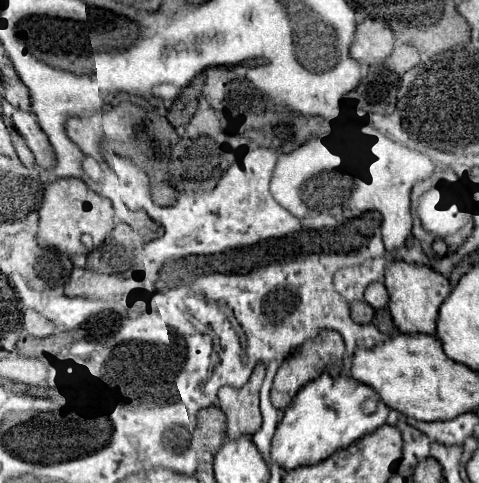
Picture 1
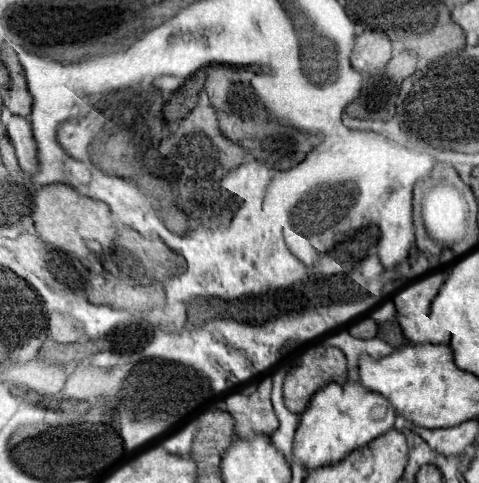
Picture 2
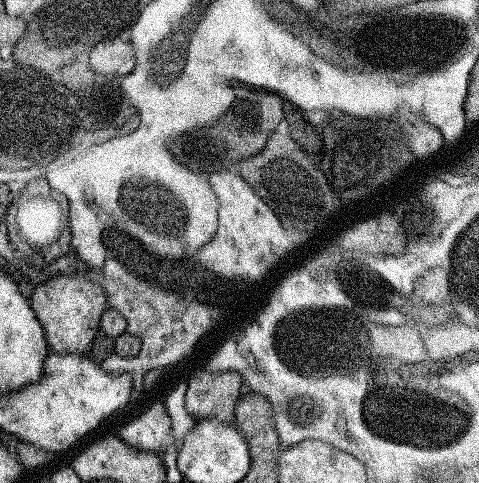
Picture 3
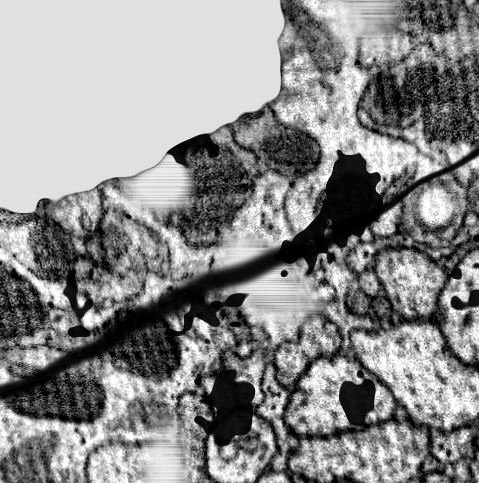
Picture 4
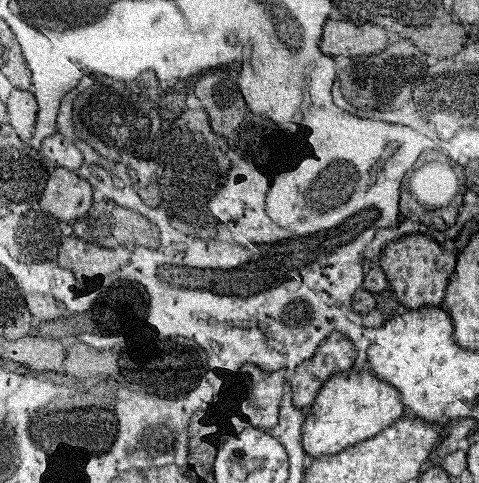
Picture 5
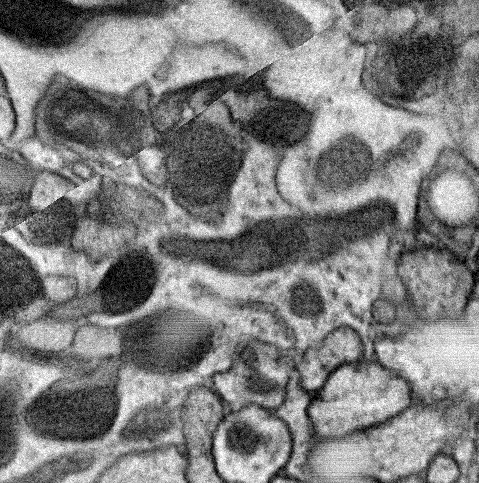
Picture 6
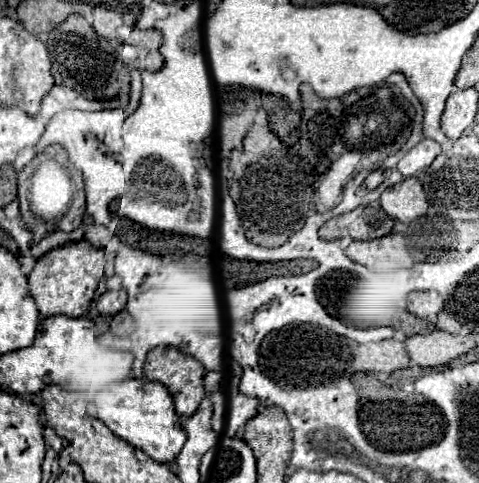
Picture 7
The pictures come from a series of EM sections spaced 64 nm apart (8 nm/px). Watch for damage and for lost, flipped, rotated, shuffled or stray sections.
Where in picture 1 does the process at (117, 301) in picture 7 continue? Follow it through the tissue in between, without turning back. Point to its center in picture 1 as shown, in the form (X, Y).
(378, 296)

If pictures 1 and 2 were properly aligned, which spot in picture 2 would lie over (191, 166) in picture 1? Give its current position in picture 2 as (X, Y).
(207, 189)

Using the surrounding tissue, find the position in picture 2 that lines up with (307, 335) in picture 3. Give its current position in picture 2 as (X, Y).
(186, 384)

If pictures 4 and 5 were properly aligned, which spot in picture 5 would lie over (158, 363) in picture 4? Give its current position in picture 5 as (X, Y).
(178, 386)

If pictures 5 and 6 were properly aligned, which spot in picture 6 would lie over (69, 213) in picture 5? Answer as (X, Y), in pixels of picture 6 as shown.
(80, 199)

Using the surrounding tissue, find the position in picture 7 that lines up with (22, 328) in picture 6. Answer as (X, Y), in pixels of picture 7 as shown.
(464, 344)

